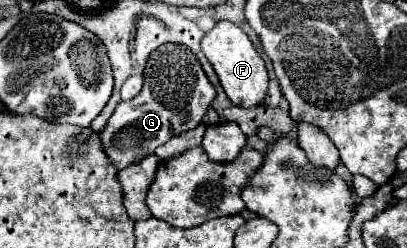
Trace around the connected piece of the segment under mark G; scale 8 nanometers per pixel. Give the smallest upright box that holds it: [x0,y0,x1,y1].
[99,45,215,171]

